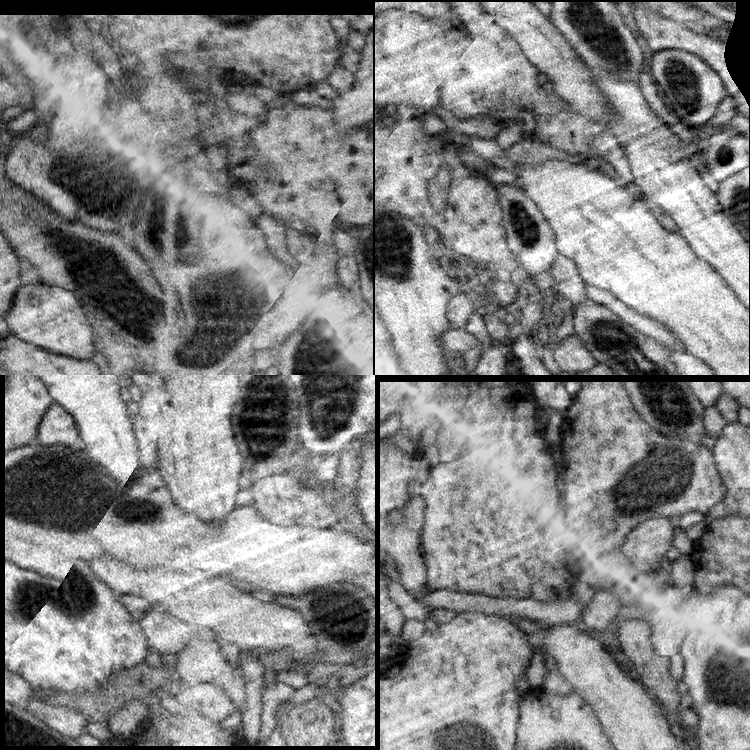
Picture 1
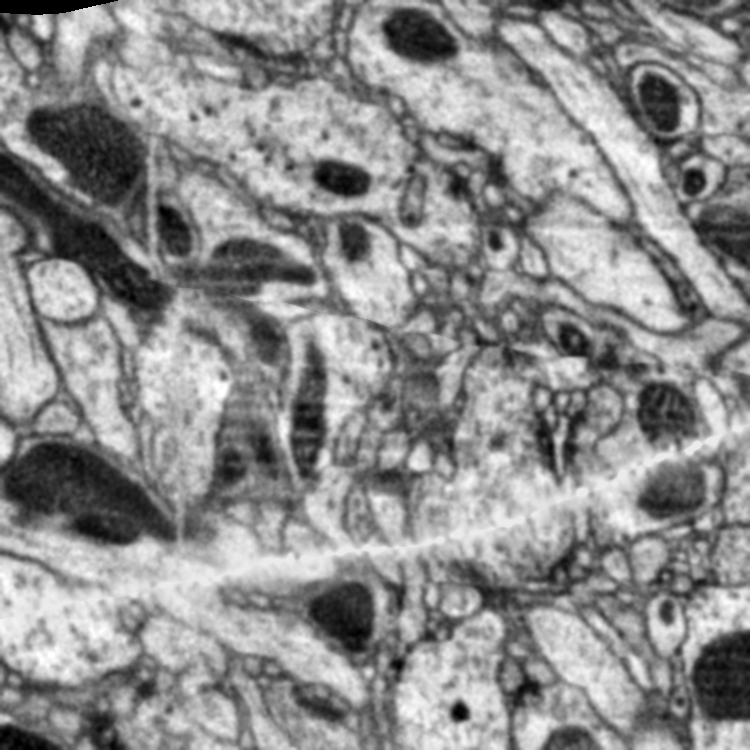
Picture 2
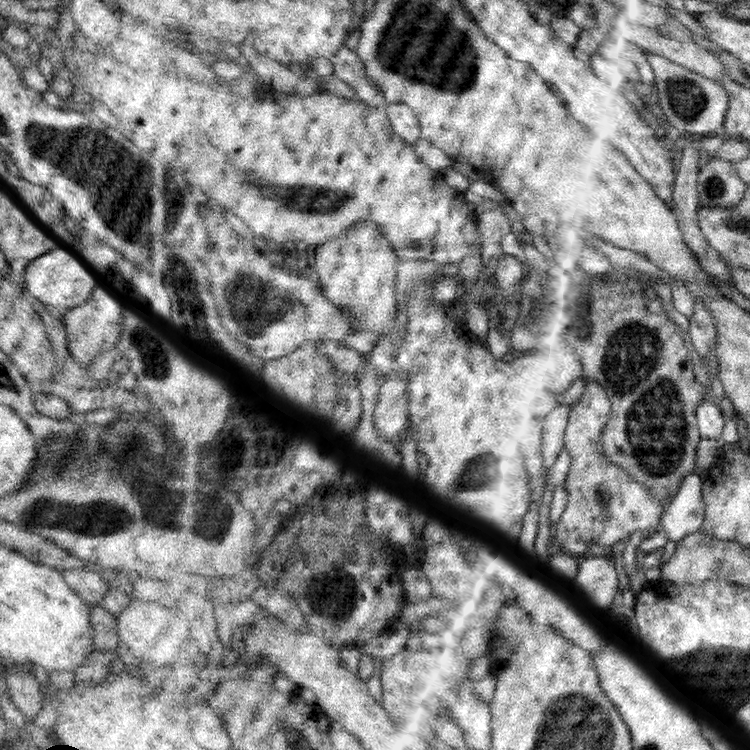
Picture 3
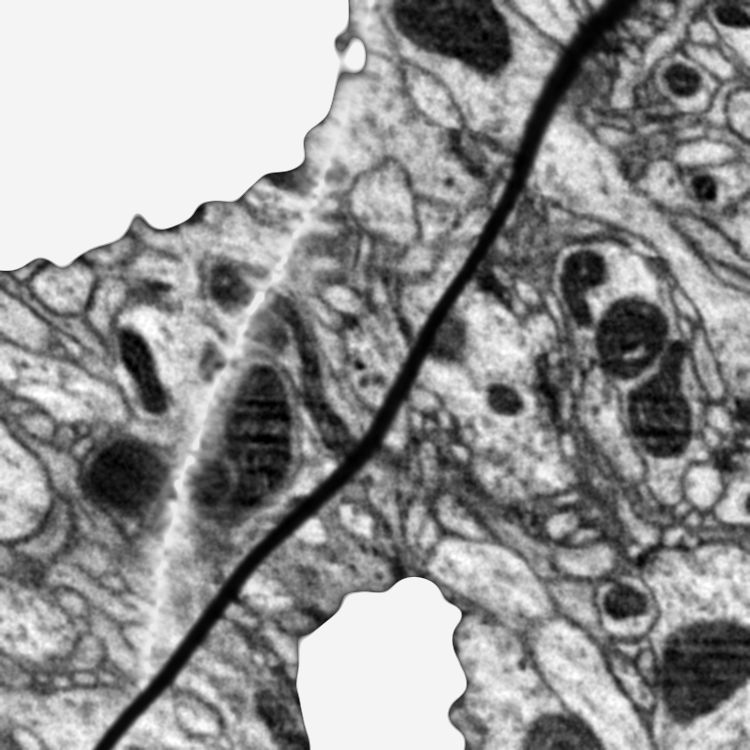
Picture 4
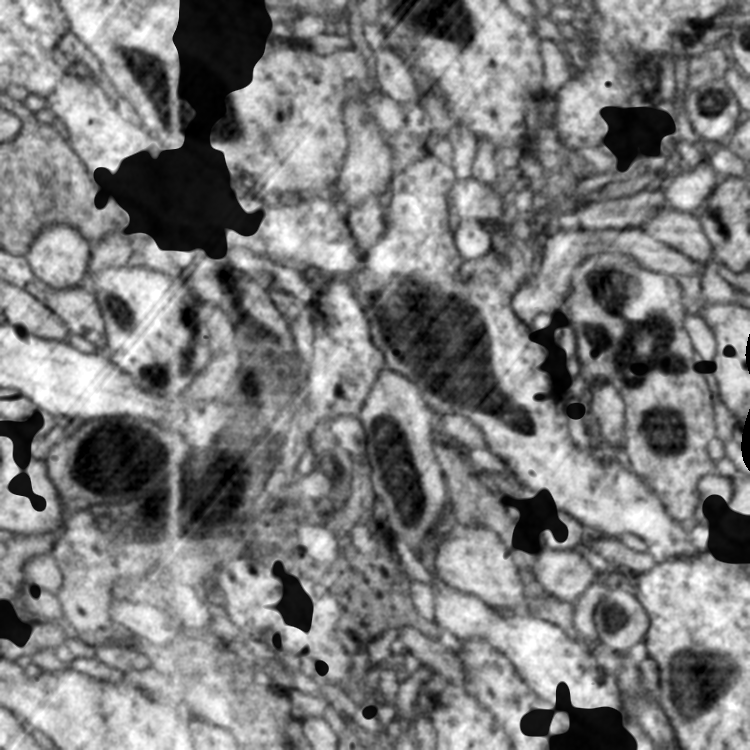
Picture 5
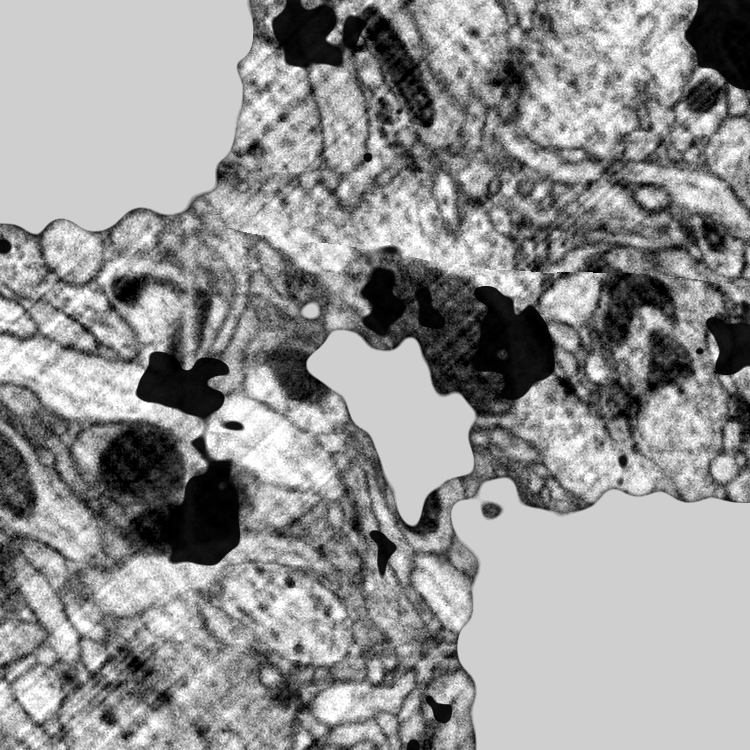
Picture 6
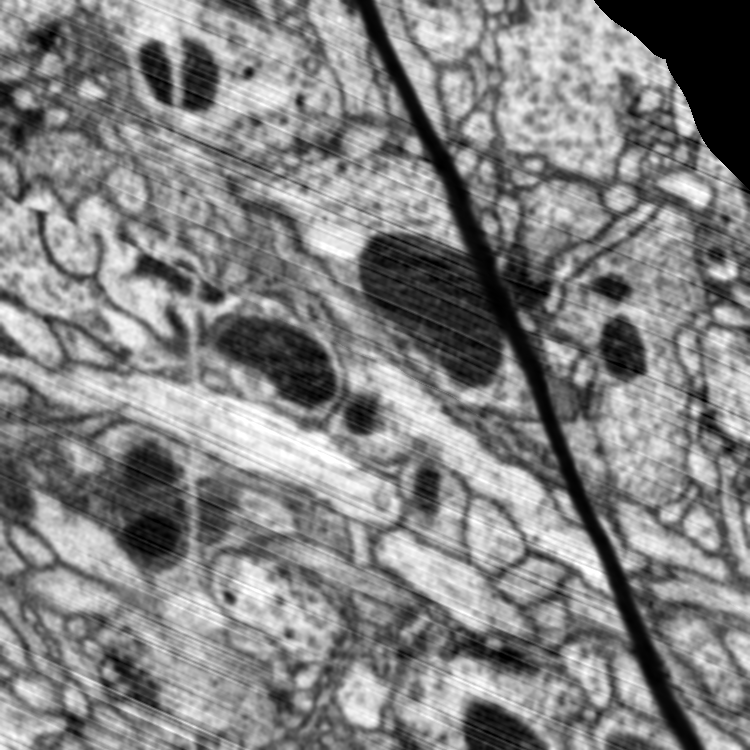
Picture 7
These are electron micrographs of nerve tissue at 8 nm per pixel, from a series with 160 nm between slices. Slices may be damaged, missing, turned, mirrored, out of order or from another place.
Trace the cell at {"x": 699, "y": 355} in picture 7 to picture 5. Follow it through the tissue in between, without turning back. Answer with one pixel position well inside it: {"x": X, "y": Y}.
{"x": 704, "y": 339}

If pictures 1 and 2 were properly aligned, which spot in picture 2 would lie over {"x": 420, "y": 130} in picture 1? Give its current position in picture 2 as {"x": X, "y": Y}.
{"x": 395, "y": 144}

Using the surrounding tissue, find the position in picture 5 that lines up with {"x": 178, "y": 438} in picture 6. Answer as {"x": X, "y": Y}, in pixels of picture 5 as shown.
{"x": 164, "y": 436}

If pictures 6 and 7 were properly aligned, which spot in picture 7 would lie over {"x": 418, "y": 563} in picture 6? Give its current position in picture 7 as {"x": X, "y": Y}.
{"x": 429, "y": 562}

